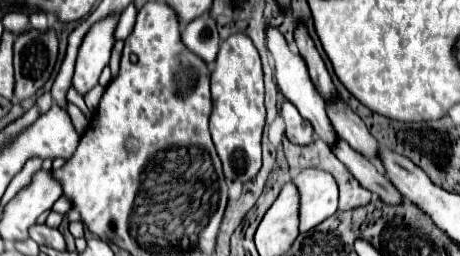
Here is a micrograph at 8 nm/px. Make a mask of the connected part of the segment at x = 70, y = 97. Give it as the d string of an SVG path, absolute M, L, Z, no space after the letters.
M71 85L71 88L69 88L68 92L67 92L67 101L69 103L73 103L77 106L79 106L79 108L81 108L81 110L83 111L83 113L85 114L86 118L88 120L91 120L91 117L93 116L89 109L87 108L85 101L84 101L84 97L81 96Z

